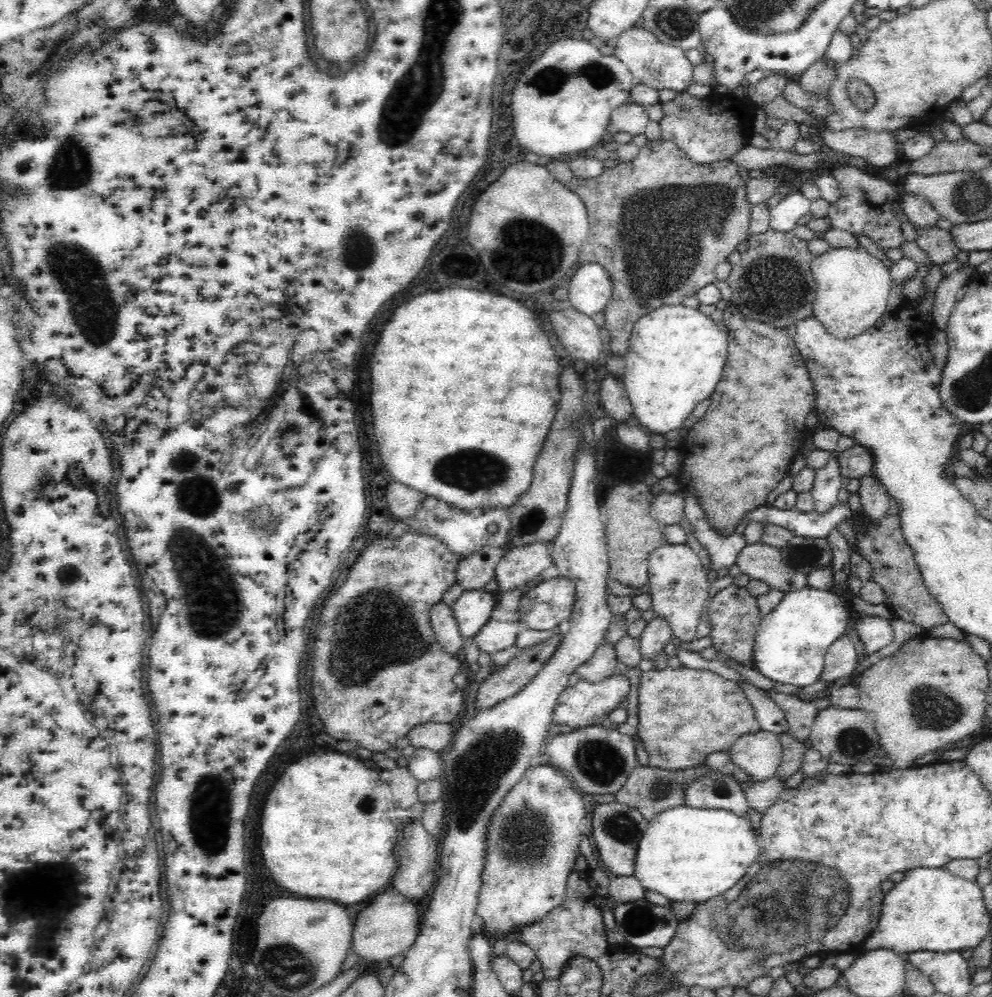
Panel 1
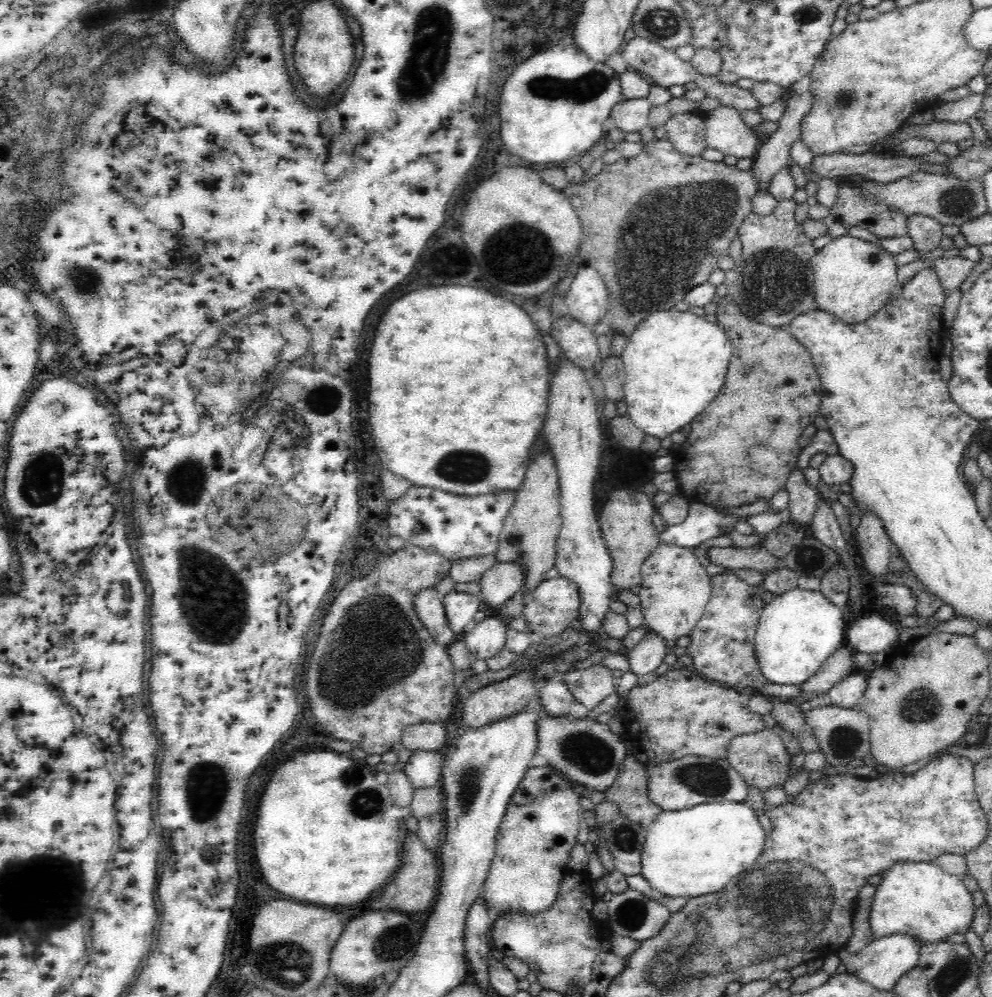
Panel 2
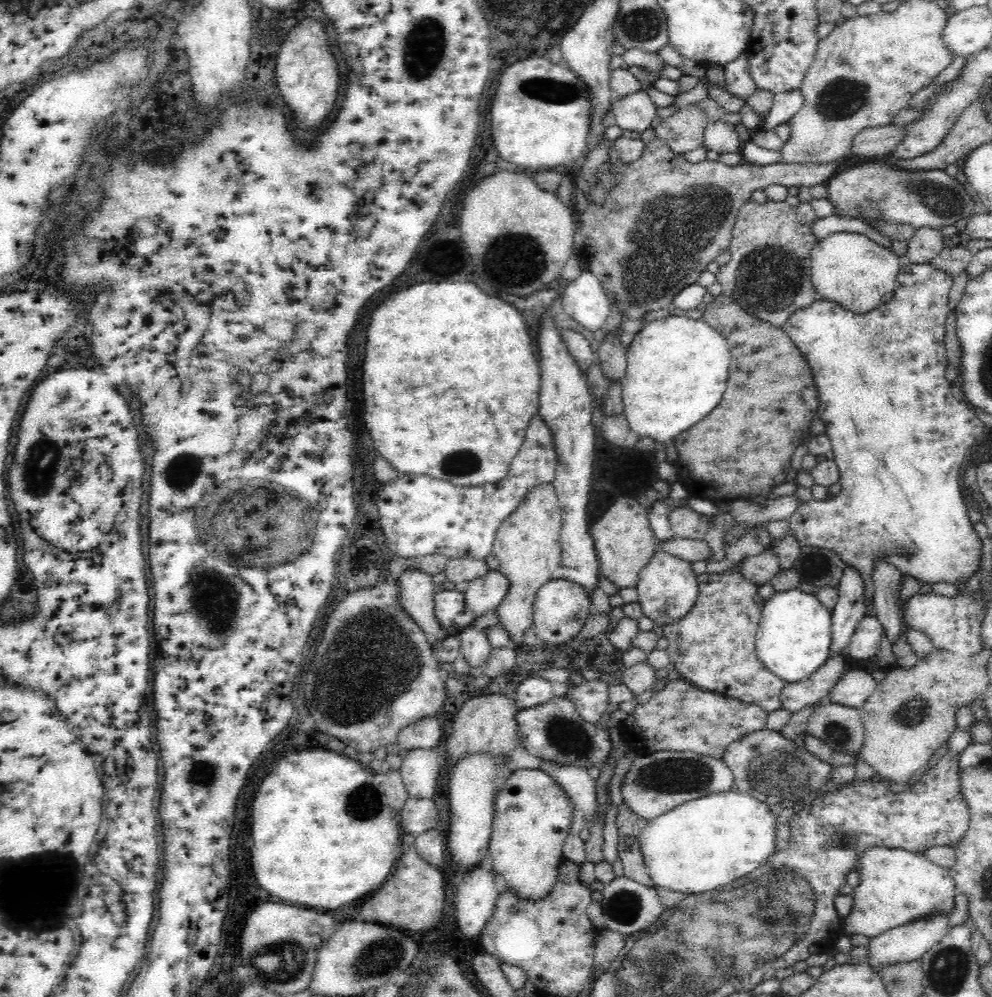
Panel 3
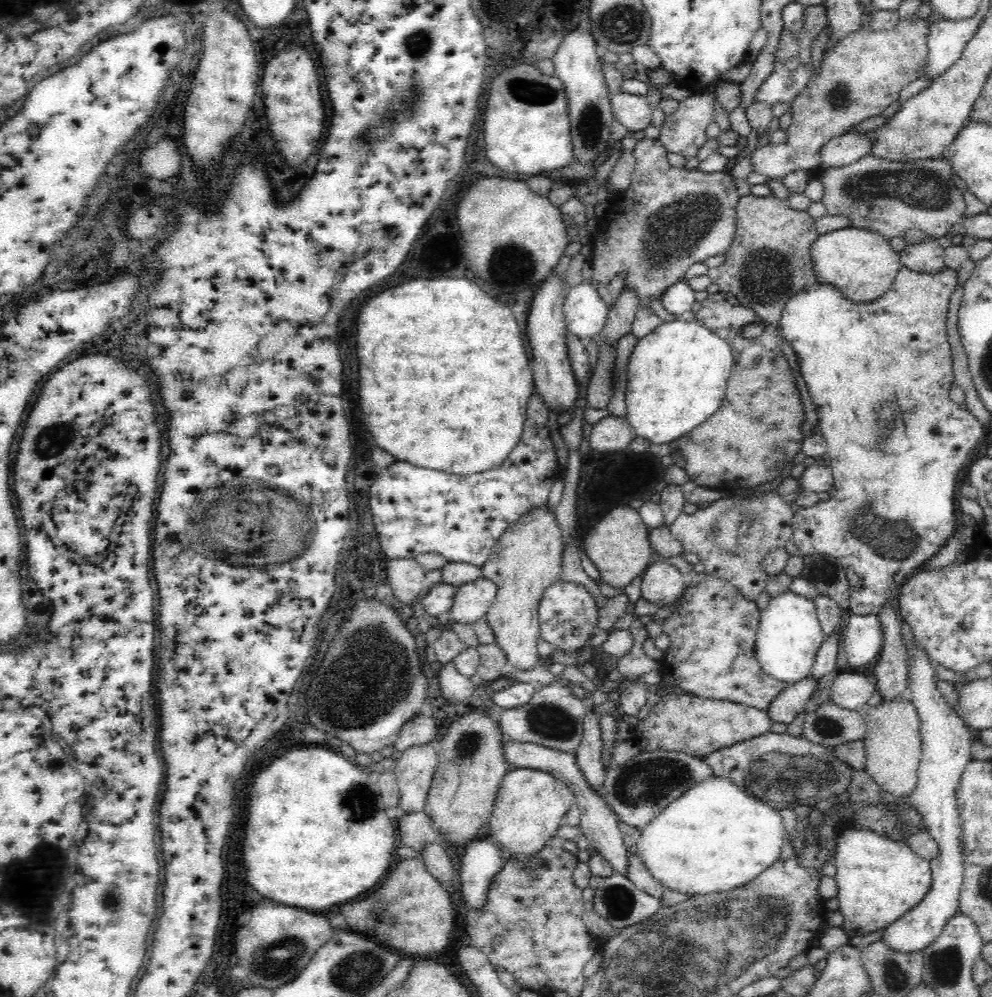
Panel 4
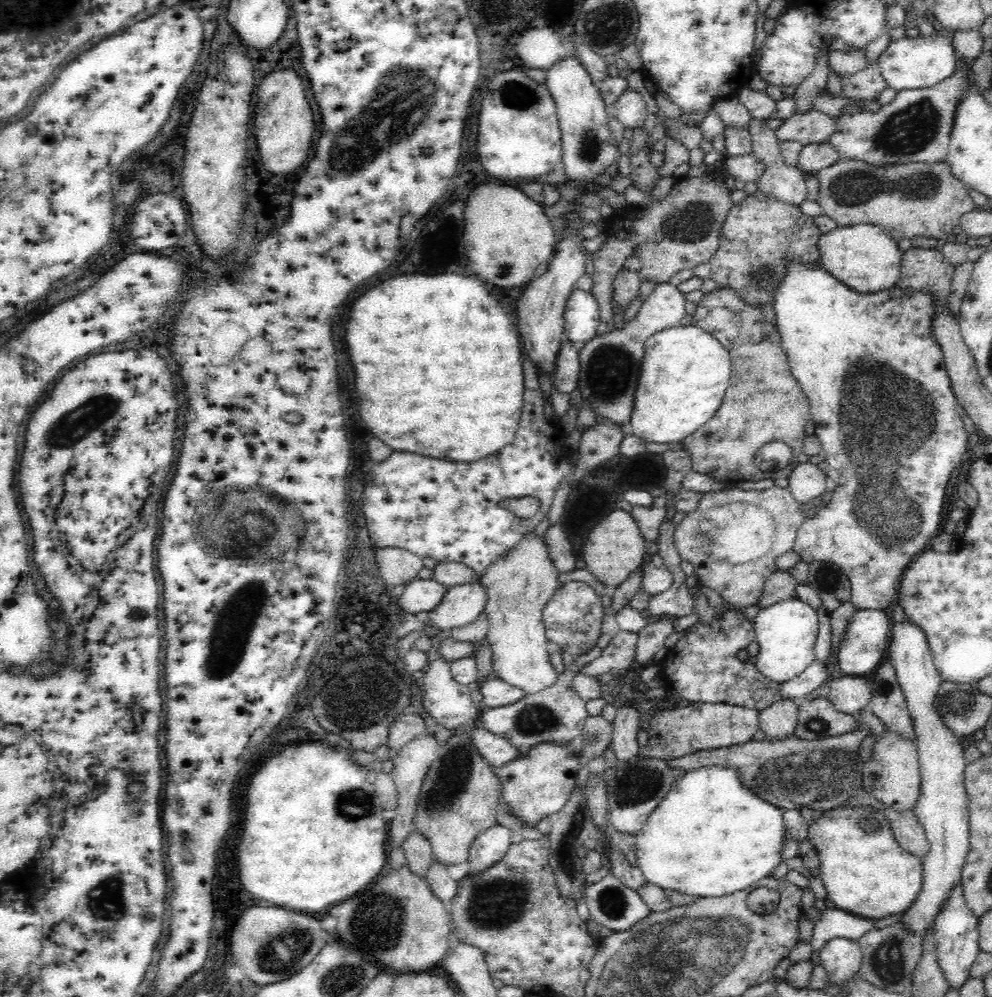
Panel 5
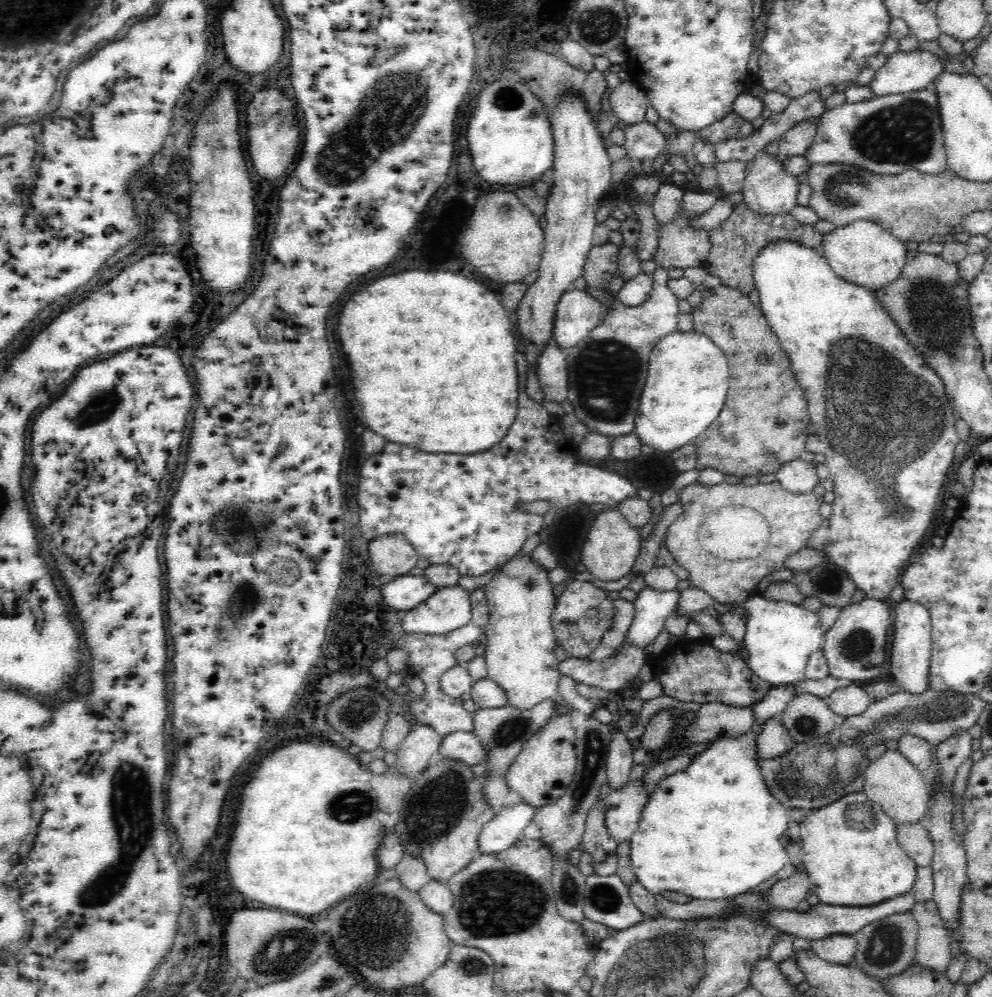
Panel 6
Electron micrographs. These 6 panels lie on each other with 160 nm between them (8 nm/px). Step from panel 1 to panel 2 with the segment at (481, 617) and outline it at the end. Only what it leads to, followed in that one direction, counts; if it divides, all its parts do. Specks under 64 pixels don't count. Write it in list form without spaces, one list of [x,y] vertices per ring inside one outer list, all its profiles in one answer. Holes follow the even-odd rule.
[[[452,591],[444,594],[441,601],[450,628],[460,638],[462,632],[473,624],[474,614],[478,612],[481,600],[477,595]]]

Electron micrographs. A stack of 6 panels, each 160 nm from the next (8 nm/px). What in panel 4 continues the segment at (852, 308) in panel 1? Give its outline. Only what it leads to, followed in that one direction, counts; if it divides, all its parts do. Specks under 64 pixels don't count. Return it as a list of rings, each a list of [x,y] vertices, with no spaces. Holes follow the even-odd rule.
[[[852,226],[820,235],[812,243],[811,255],[815,266],[815,275],[818,277],[819,282],[833,284],[855,302],[872,301],[880,298],[890,288],[902,267],[899,252],[894,251],[889,239],[875,230]]]

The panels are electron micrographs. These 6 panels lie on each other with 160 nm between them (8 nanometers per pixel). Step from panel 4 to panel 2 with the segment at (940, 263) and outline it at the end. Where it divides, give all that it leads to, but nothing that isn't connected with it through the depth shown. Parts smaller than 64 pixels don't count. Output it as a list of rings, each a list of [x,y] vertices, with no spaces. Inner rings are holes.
[[[912,215],[908,218],[908,236],[912,237],[912,246],[924,256],[926,253],[936,250],[941,243],[944,233],[943,225],[932,217]]]

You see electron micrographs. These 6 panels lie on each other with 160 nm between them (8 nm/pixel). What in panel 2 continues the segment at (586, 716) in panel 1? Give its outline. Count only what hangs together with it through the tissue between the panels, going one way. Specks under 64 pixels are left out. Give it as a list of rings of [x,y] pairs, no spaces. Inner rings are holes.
[[[552,676],[544,678],[544,686],[536,692],[536,697],[544,707],[544,712],[550,716],[568,714],[568,709],[575,701],[568,687],[563,682],[554,681]]]

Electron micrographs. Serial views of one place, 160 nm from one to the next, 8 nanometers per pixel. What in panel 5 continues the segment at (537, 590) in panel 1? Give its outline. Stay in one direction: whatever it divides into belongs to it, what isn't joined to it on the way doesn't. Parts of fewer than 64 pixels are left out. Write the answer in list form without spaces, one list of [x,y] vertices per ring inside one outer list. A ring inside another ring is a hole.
[[[580,580],[570,581],[559,587],[543,610],[548,640],[555,642],[563,652],[575,656],[586,654],[596,647],[596,641],[601,637],[602,618],[606,612],[600,597],[601,594],[598,595],[588,583]]]

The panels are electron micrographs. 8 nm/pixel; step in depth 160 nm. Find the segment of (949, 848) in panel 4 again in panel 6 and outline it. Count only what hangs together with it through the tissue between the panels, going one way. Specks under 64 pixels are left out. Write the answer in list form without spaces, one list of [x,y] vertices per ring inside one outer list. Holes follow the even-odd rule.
[[[904,598],[894,608],[894,640],[890,650],[890,674],[910,694],[922,694],[928,690],[928,668],[931,657],[932,623],[929,610],[914,601]]]

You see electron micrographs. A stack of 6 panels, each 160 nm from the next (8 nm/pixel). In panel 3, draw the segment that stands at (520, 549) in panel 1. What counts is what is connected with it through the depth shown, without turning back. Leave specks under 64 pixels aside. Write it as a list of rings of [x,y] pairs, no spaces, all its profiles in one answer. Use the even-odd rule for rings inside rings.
[[[489,570],[484,576],[471,580],[464,593],[465,609],[479,617],[495,610],[508,592],[508,579],[502,573]]]

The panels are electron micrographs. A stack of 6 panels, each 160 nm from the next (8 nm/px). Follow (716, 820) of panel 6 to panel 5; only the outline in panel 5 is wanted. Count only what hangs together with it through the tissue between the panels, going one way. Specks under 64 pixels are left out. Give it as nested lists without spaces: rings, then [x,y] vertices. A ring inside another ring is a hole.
[[[814,661],[804,672],[798,676],[780,683],[778,690],[778,700],[802,700],[806,694],[816,690],[824,680],[826,680],[826,664]],[[729,766],[684,771],[635,835],[636,867],[646,883],[700,898],[747,889],[783,862],[783,812],[746,788]]]

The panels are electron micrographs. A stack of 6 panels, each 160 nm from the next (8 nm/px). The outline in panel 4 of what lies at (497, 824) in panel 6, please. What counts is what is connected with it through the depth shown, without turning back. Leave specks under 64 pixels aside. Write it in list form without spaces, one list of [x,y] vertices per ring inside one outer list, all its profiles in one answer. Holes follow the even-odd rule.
[[[481,836],[465,848],[460,866],[460,892],[464,906],[480,908],[486,902],[486,890],[504,867],[504,855],[500,847]]]

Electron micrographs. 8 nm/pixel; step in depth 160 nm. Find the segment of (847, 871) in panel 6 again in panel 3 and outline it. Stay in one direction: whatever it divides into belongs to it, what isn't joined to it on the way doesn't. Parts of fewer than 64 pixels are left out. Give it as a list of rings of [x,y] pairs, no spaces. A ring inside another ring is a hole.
[[[882,846],[869,847],[864,854],[858,854],[855,870],[860,875],[860,882],[850,894],[851,910],[840,924],[841,932],[846,936],[863,935],[871,939],[910,920],[953,909],[956,887],[951,872],[926,860],[924,854]]]

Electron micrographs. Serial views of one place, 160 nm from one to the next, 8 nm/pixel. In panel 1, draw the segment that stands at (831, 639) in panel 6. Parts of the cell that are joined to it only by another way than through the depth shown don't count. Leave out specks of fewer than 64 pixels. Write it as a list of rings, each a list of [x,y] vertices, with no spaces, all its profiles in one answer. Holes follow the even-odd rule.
[[[866,614],[858,619],[854,625],[854,630],[864,645],[864,654],[874,654],[894,640],[894,629],[888,620]]]

